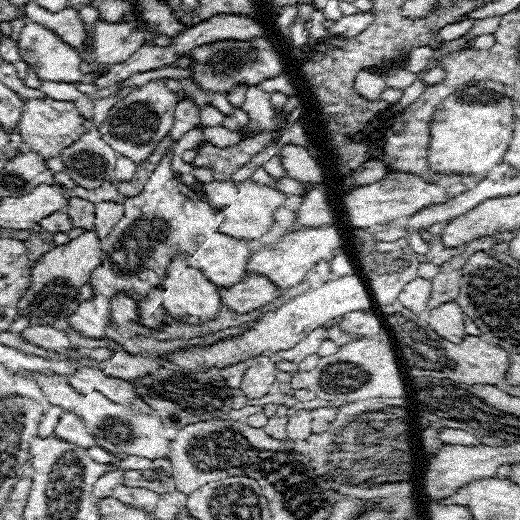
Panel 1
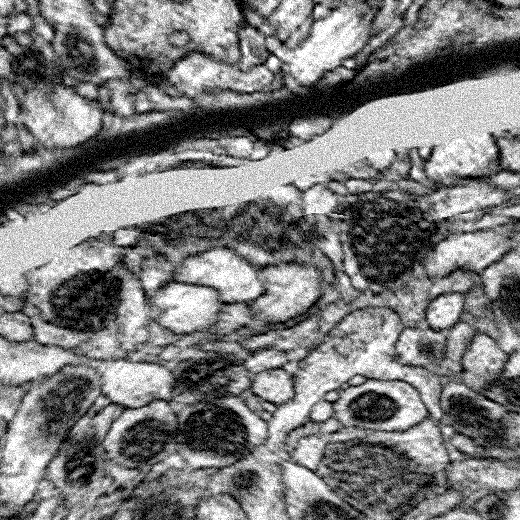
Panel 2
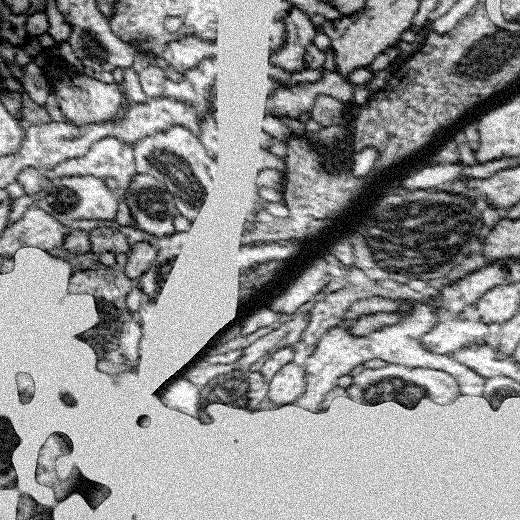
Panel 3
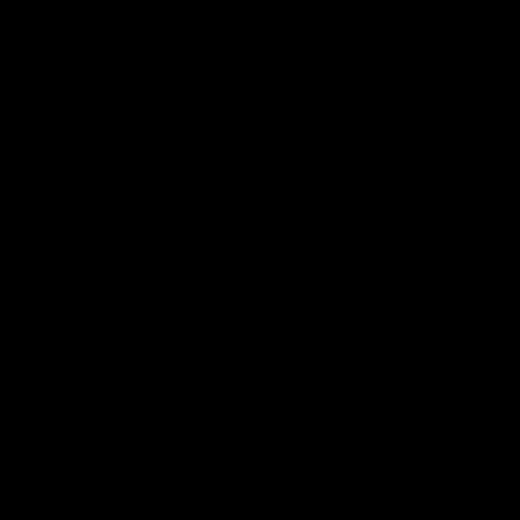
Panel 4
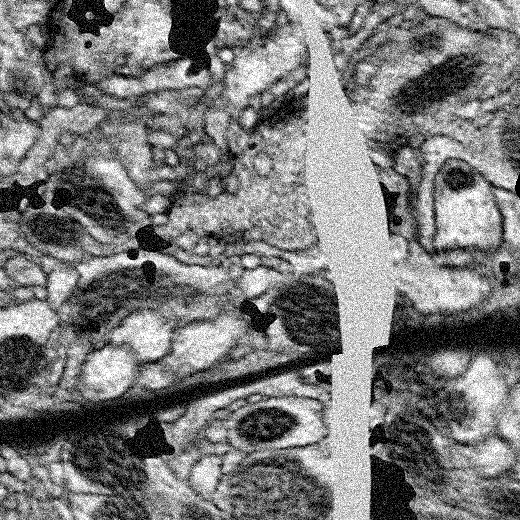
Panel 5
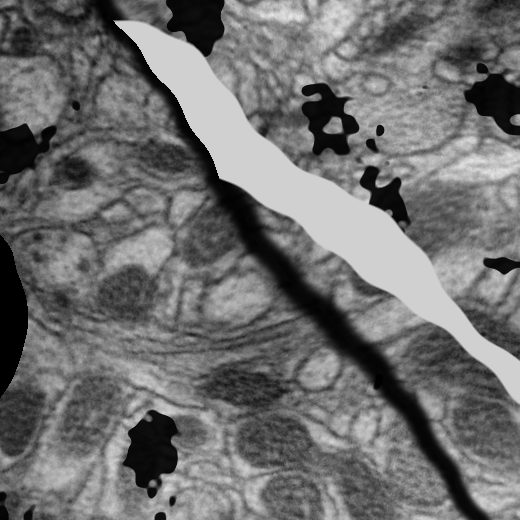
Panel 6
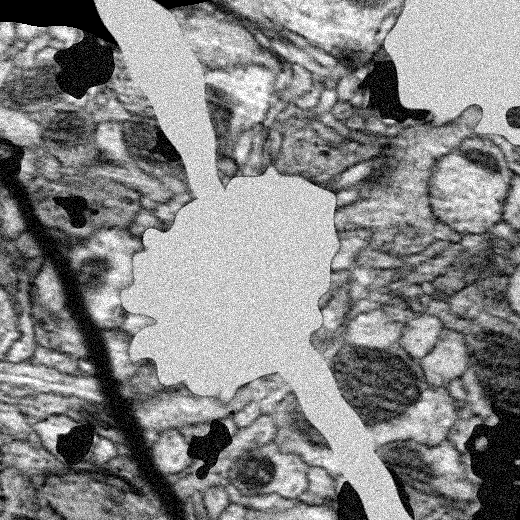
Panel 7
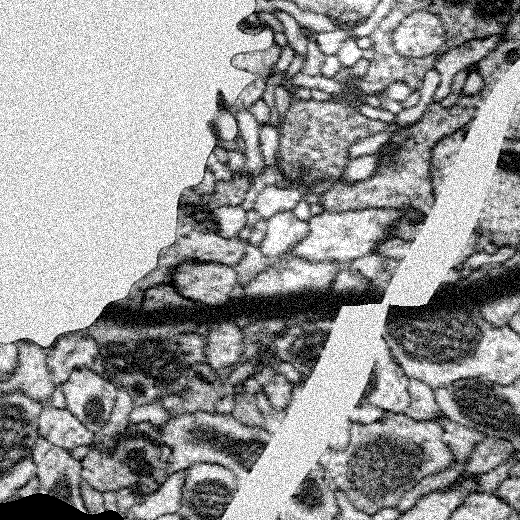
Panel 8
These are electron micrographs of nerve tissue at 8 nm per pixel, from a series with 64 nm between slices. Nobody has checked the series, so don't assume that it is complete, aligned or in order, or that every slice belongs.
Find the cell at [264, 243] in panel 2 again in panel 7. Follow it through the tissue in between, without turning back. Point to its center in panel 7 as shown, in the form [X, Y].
[102, 279]

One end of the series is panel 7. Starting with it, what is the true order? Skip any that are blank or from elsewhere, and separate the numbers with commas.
7, 8, 1, 6, 5, 3, 2

